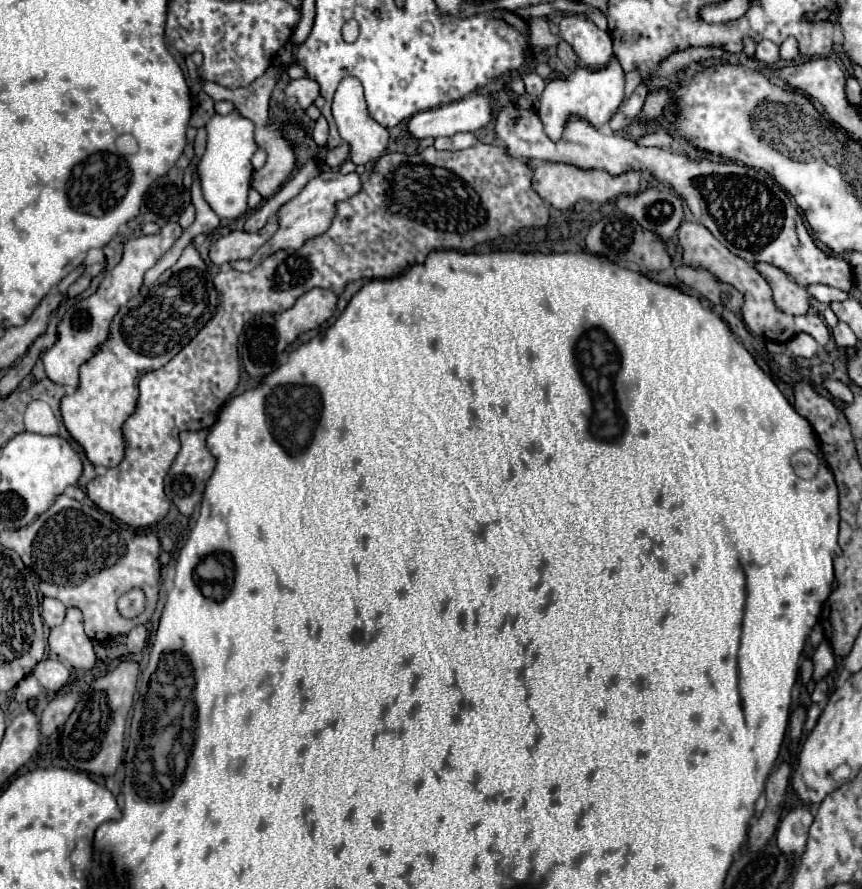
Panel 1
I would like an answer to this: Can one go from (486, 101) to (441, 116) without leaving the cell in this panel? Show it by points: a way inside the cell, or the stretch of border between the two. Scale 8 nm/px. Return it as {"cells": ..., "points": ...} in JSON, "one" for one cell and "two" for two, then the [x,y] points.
{"cells":"one","points":[[481,101]]}

